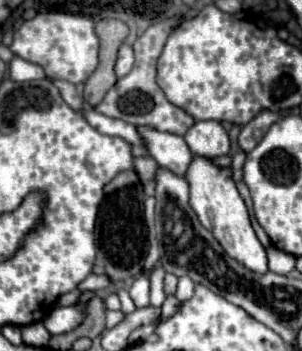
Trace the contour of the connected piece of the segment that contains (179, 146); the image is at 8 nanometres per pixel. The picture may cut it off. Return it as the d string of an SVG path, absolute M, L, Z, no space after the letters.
M140 125L136 129L138 129L150 157L154 157L162 167L170 167L170 171L174 171L176 175L186 173L192 153L186 147L184 137L174 135L174 133L162 133L148 125Z

